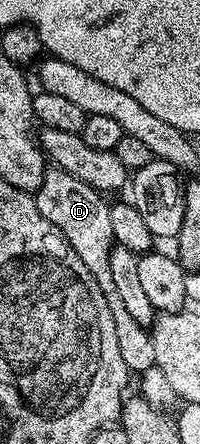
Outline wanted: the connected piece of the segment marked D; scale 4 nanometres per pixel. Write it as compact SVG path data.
M48 168L44 171L44 179L34 192L34 197L38 204L38 212L42 212L42 216L46 216L50 224L60 229L68 246L74 248L74 252L78 252L78 260L82 260L82 264L90 268L90 276L98 280L98 288L102 288L106 304L110 304L110 312L114 316L114 336L118 336L118 348L129 371L141 372L155 366L149 331L139 326L130 317L130 312L126 312L126 307L118 297L118 291L114 289L114 279L110 277L110 252L114 243L110 232L109 203L104 202L105 195L90 188L90 184L82 184L82 180L70 176L70 172Z

